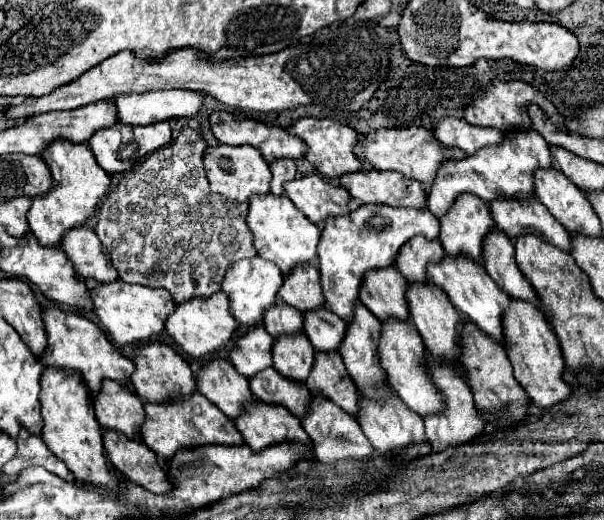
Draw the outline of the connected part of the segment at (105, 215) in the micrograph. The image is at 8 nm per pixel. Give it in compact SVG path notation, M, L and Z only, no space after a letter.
M184 127L172 143L156 149L132 171L124 173L116 189L106 193L96 207L96 235L104 243L110 261L118 271L118 277L126 283L162 287L170 291L176 303L188 301L192 297L210 297L212 293L218 293L226 267L244 257L256 255L256 249L252 245L252 233L246 225L248 205L228 201L220 195L212 195L202 165L204 149L206 141L202 139L200 131Z

